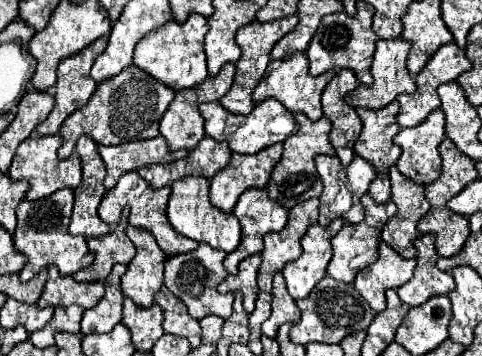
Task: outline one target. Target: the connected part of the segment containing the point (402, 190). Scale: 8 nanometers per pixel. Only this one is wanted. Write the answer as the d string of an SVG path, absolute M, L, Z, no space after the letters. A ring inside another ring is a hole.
M397 166L389 170L391 176L391 200L397 206L395 216L383 226L381 240L389 244L403 258L415 258L413 240L417 238L417 222L429 210L429 202L425 198L425 186L415 184L411 178L403 176Z

